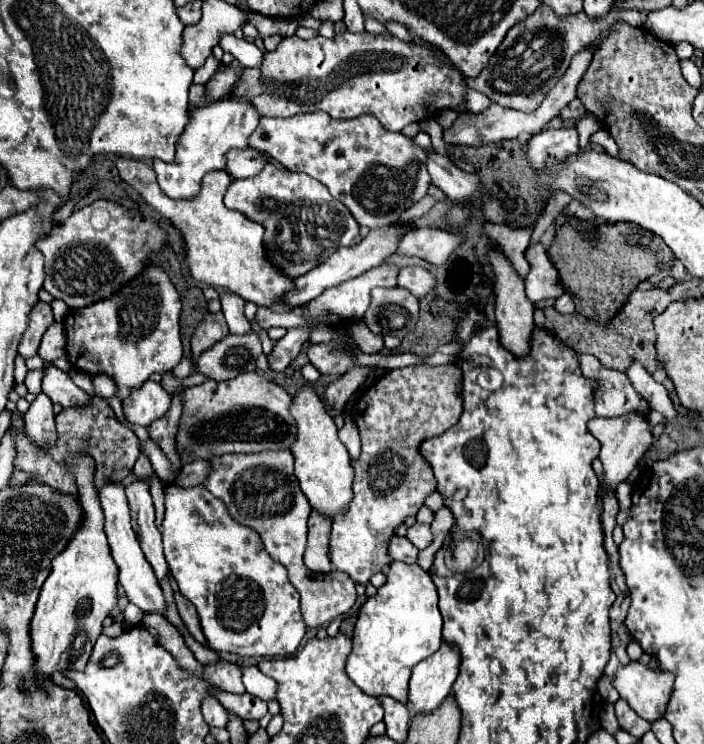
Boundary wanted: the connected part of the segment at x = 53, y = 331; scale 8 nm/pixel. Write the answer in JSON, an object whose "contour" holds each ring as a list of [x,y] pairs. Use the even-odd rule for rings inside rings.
{"contour":[[[53,323],[47,333],[43,335],[43,341],[39,345],[39,351],[37,355],[45,361],[45,363],[53,363],[55,359],[63,357],[65,355],[65,343],[67,343],[67,337],[65,337],[65,329],[61,323]]]}

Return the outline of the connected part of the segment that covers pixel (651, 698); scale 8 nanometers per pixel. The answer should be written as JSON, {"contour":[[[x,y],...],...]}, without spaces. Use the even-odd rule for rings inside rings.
{"contour":[[[629,661],[627,665],[619,665],[613,687],[639,717],[653,723],[663,717],[673,689],[673,675],[651,669],[641,661]]]}

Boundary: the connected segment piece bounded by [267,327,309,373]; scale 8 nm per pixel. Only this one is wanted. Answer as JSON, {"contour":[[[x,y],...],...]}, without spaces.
{"contour":[[[297,327],[297,329],[287,329],[287,335],[283,339],[279,339],[273,345],[273,351],[267,355],[269,359],[269,369],[271,371],[285,371],[287,365],[299,355],[301,345],[307,341],[309,331],[305,327]]]}

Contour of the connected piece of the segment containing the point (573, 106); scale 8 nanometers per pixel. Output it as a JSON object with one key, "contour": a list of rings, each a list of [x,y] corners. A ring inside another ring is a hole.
{"contour":[[[573,99],[565,109],[561,109],[561,113],[559,113],[559,117],[561,119],[579,119],[581,115],[585,113],[585,107],[581,105],[581,101],[579,99]]]}

